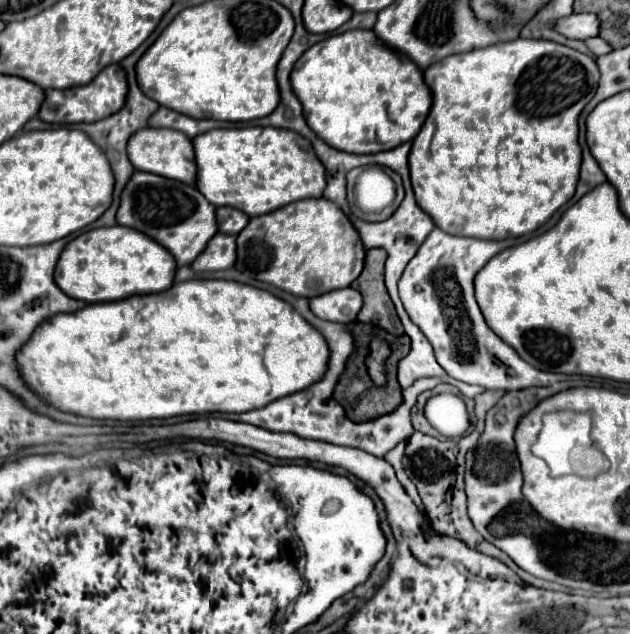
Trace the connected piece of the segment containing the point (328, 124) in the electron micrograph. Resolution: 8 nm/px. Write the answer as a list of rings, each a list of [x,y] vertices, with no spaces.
[[[348,30],[314,44],[294,66],[292,88],[304,106],[308,126],[326,144],[352,154],[382,152],[412,140],[432,106],[432,92],[424,82],[424,72],[406,54],[386,46],[372,30]]]

